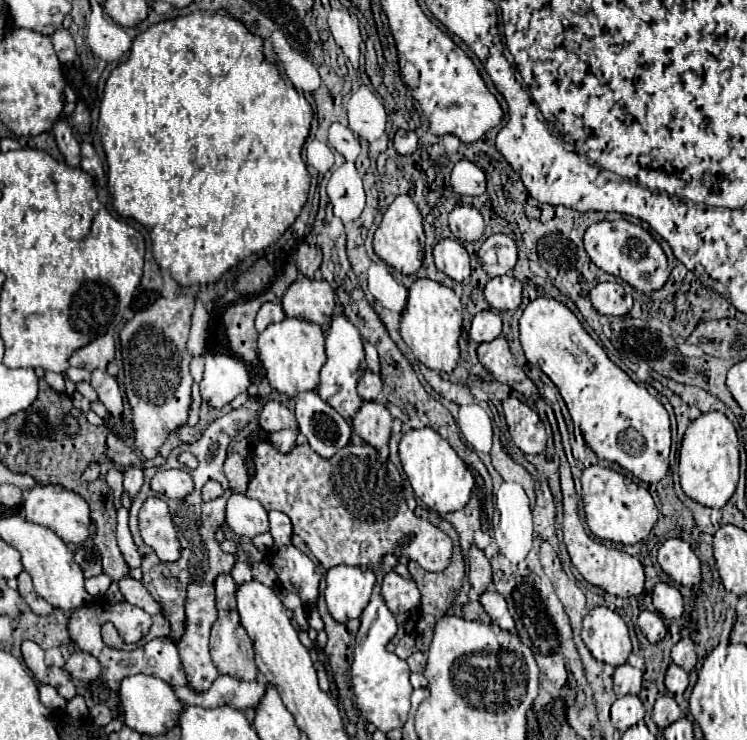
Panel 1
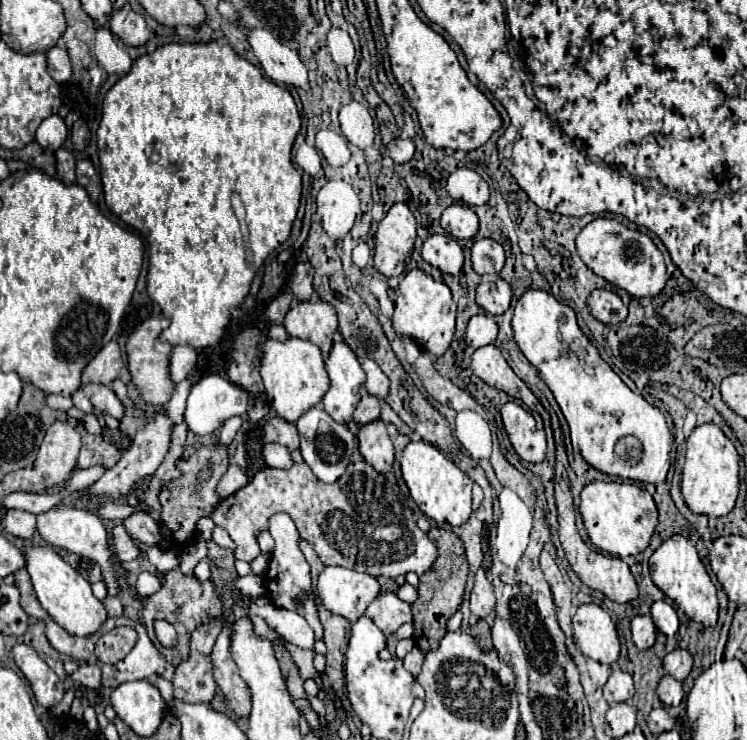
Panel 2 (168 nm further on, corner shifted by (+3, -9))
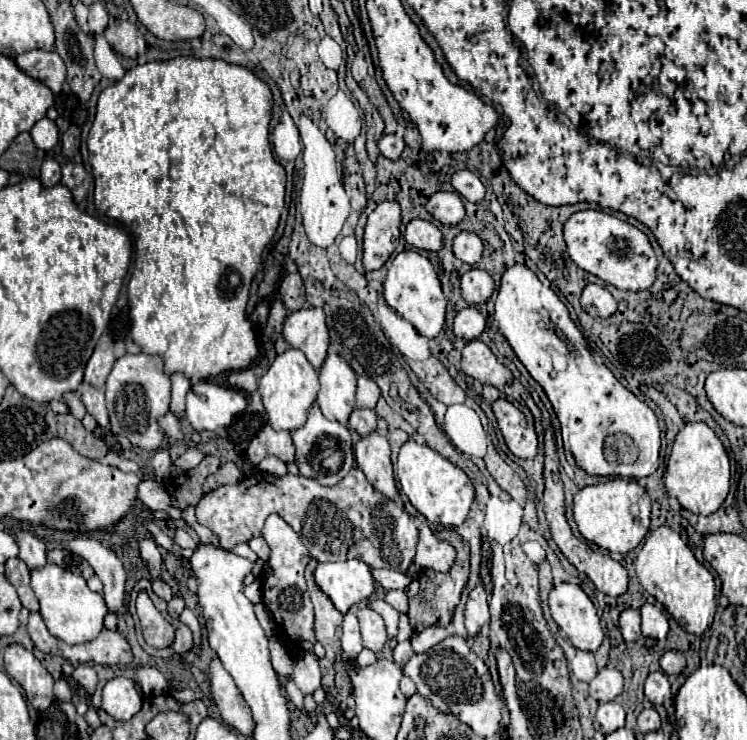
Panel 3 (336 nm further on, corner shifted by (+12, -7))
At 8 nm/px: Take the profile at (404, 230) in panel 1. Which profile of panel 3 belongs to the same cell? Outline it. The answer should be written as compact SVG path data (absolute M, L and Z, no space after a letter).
M382 202L368 214L364 228L364 270L378 270L390 258L400 240L400 206L398 202Z

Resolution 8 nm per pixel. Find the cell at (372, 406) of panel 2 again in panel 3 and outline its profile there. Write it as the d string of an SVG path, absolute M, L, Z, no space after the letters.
M356 408L356 410L350 414L348 426L350 426L358 436L368 436L368 434L376 432L376 422L378 422L378 416L376 416L374 410L360 410L360 408Z

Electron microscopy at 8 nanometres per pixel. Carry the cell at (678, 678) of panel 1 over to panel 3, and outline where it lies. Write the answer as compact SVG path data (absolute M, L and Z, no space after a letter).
M650 672L644 682L644 694L652 704L662 704L670 696L670 682L664 672Z

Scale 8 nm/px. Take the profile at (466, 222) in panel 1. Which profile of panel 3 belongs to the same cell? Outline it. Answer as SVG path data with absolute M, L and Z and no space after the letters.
M438 190L434 192L428 202L426 202L426 210L440 222L440 224L458 224L464 218L464 204L458 192L444 192Z

